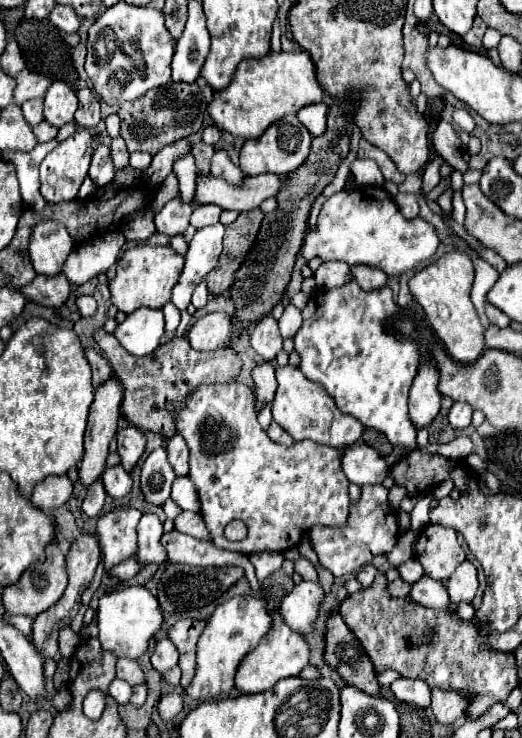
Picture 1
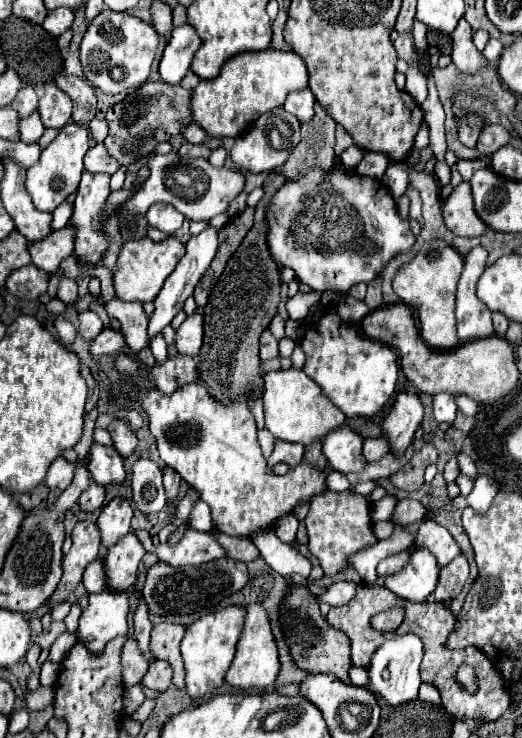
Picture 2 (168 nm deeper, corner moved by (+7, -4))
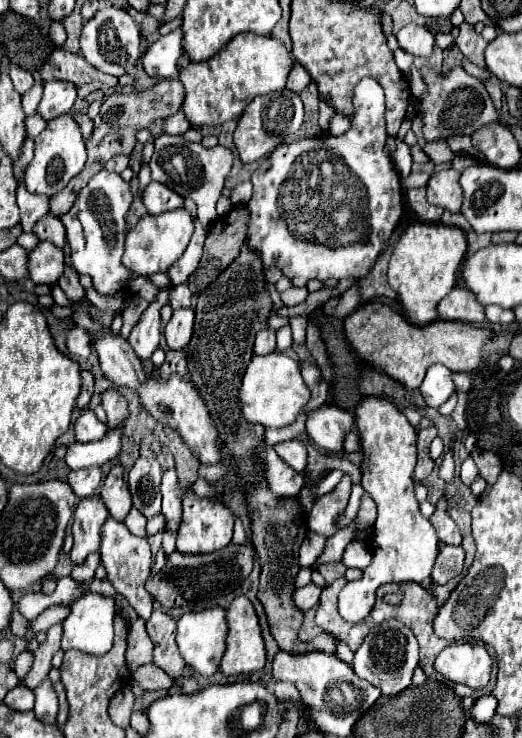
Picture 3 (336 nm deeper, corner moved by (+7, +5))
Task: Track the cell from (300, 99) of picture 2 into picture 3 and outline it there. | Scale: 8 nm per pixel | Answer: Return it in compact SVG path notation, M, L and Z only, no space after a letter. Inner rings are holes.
M294 62L290 68L290 74L288 74L286 88L292 92L302 92L302 88L306 88L306 84L310 84L310 80L312 80L310 74L298 62Z

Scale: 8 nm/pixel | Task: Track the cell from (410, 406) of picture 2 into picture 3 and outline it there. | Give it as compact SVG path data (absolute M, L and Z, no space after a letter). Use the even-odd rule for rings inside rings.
M364 398L356 406L356 428L360 436L360 446L364 452L362 460L362 488L370 492L372 500L376 502L378 516L372 526L372 536L368 540L370 550L374 552L372 562L362 570L362 576L358 580L348 582L340 596L338 596L338 612L346 622L362 622L373 609L376 602L376 588L386 582L426 582L432 572L432 564L438 556L438 538L434 532L434 526L428 518L420 514L420 504L414 496L414 480L412 472L416 466L416 430L406 420L406 416L386 398Z

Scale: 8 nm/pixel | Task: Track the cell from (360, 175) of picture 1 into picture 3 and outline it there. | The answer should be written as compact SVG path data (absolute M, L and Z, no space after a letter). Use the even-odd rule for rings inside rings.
M334 112L332 114L332 118L330 118L330 134L344 134L346 130L348 130L348 124L350 124L350 120L348 120L348 116L346 114L342 114L342 112Z

